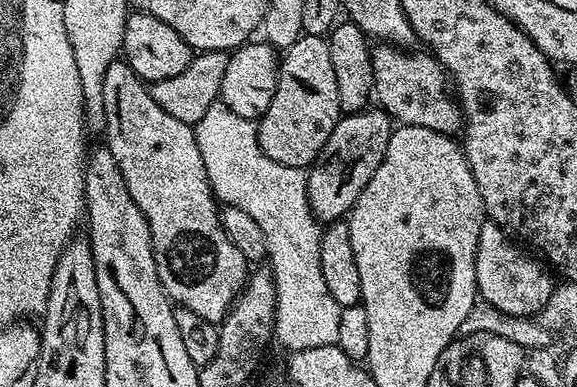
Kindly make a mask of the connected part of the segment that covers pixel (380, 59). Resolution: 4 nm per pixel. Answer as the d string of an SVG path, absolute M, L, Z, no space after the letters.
M378 44L373 47L370 59L372 60L372 68L374 69L374 92L373 97L376 99L377 105L385 110L390 115L395 123L404 126L419 126L420 128L432 128L441 134L449 134L451 136L457 135L463 129L464 119L462 116L462 108L458 105L455 95L452 93L451 87L448 85L448 75L445 69L439 64L437 58L429 52L421 52L422 54L410 54L414 52L407 52L405 49L399 48L393 44Z

